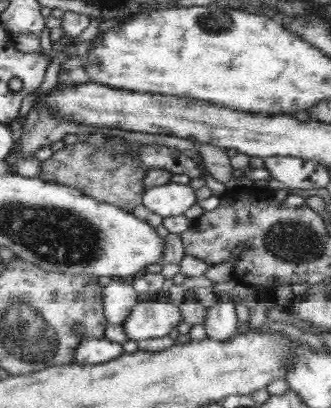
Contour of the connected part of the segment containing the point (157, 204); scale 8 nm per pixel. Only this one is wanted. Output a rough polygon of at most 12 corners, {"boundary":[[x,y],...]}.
{"boundary":[[172,182],[147,189],[142,204],[162,218],[181,215],[195,189]]}

